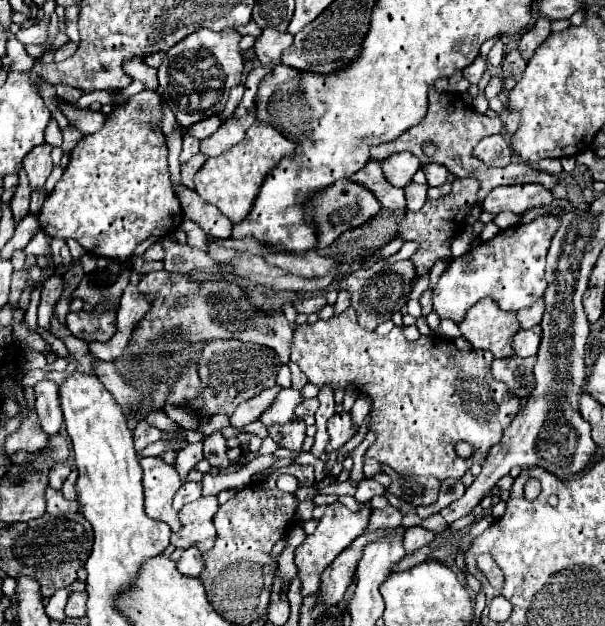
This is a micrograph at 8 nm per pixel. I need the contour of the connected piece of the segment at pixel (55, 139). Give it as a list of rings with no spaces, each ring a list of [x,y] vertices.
[[[54,118],[50,120],[50,124],[46,128],[46,142],[50,146],[62,146],[62,132],[60,132],[60,128],[58,128],[58,124],[56,124]]]

